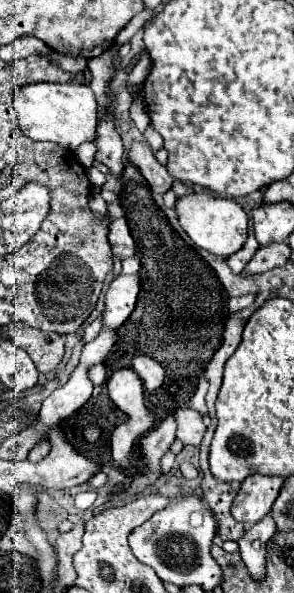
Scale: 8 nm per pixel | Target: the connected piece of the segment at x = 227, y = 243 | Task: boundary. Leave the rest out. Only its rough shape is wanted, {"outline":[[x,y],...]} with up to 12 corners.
{"outline":[[208,192],[178,200],[180,226],[228,258],[248,238],[236,200]]}

